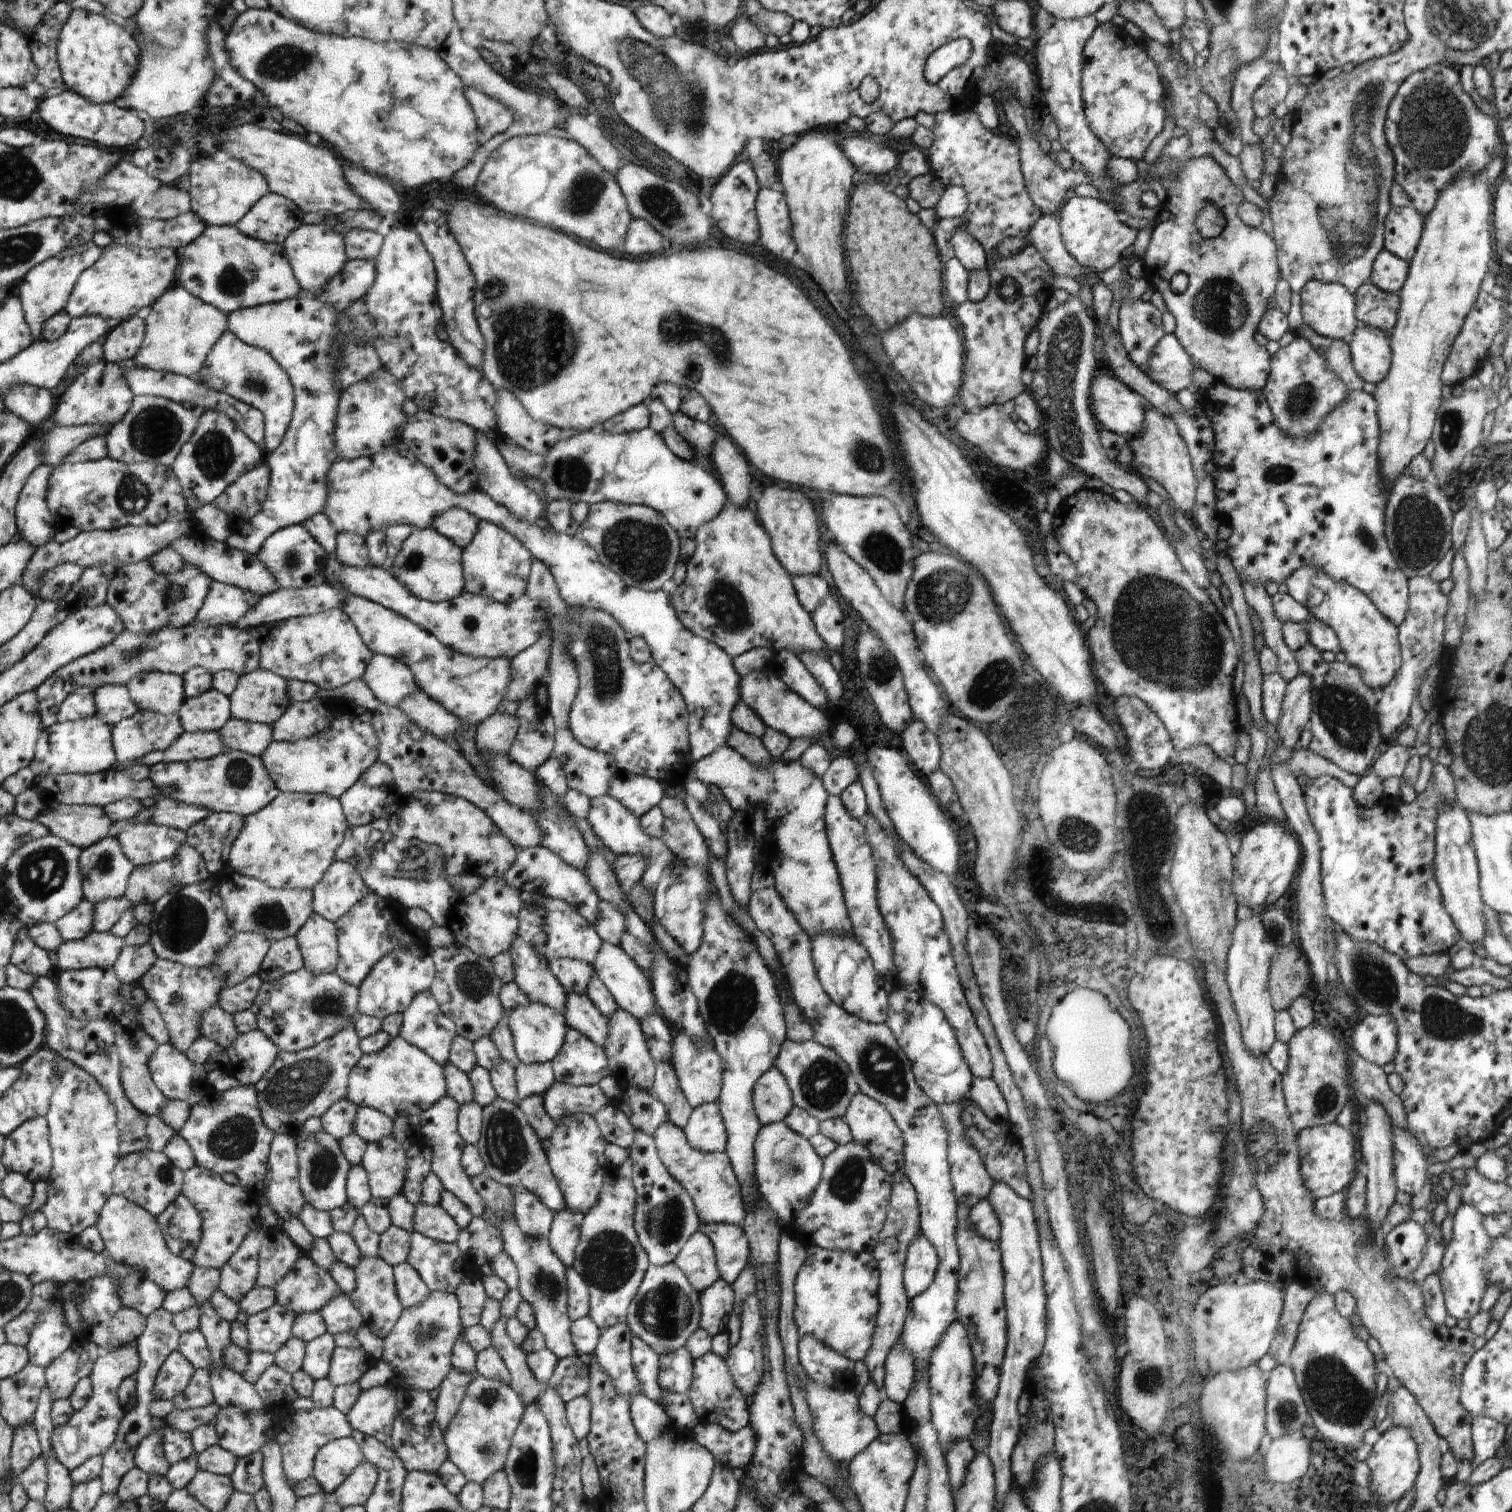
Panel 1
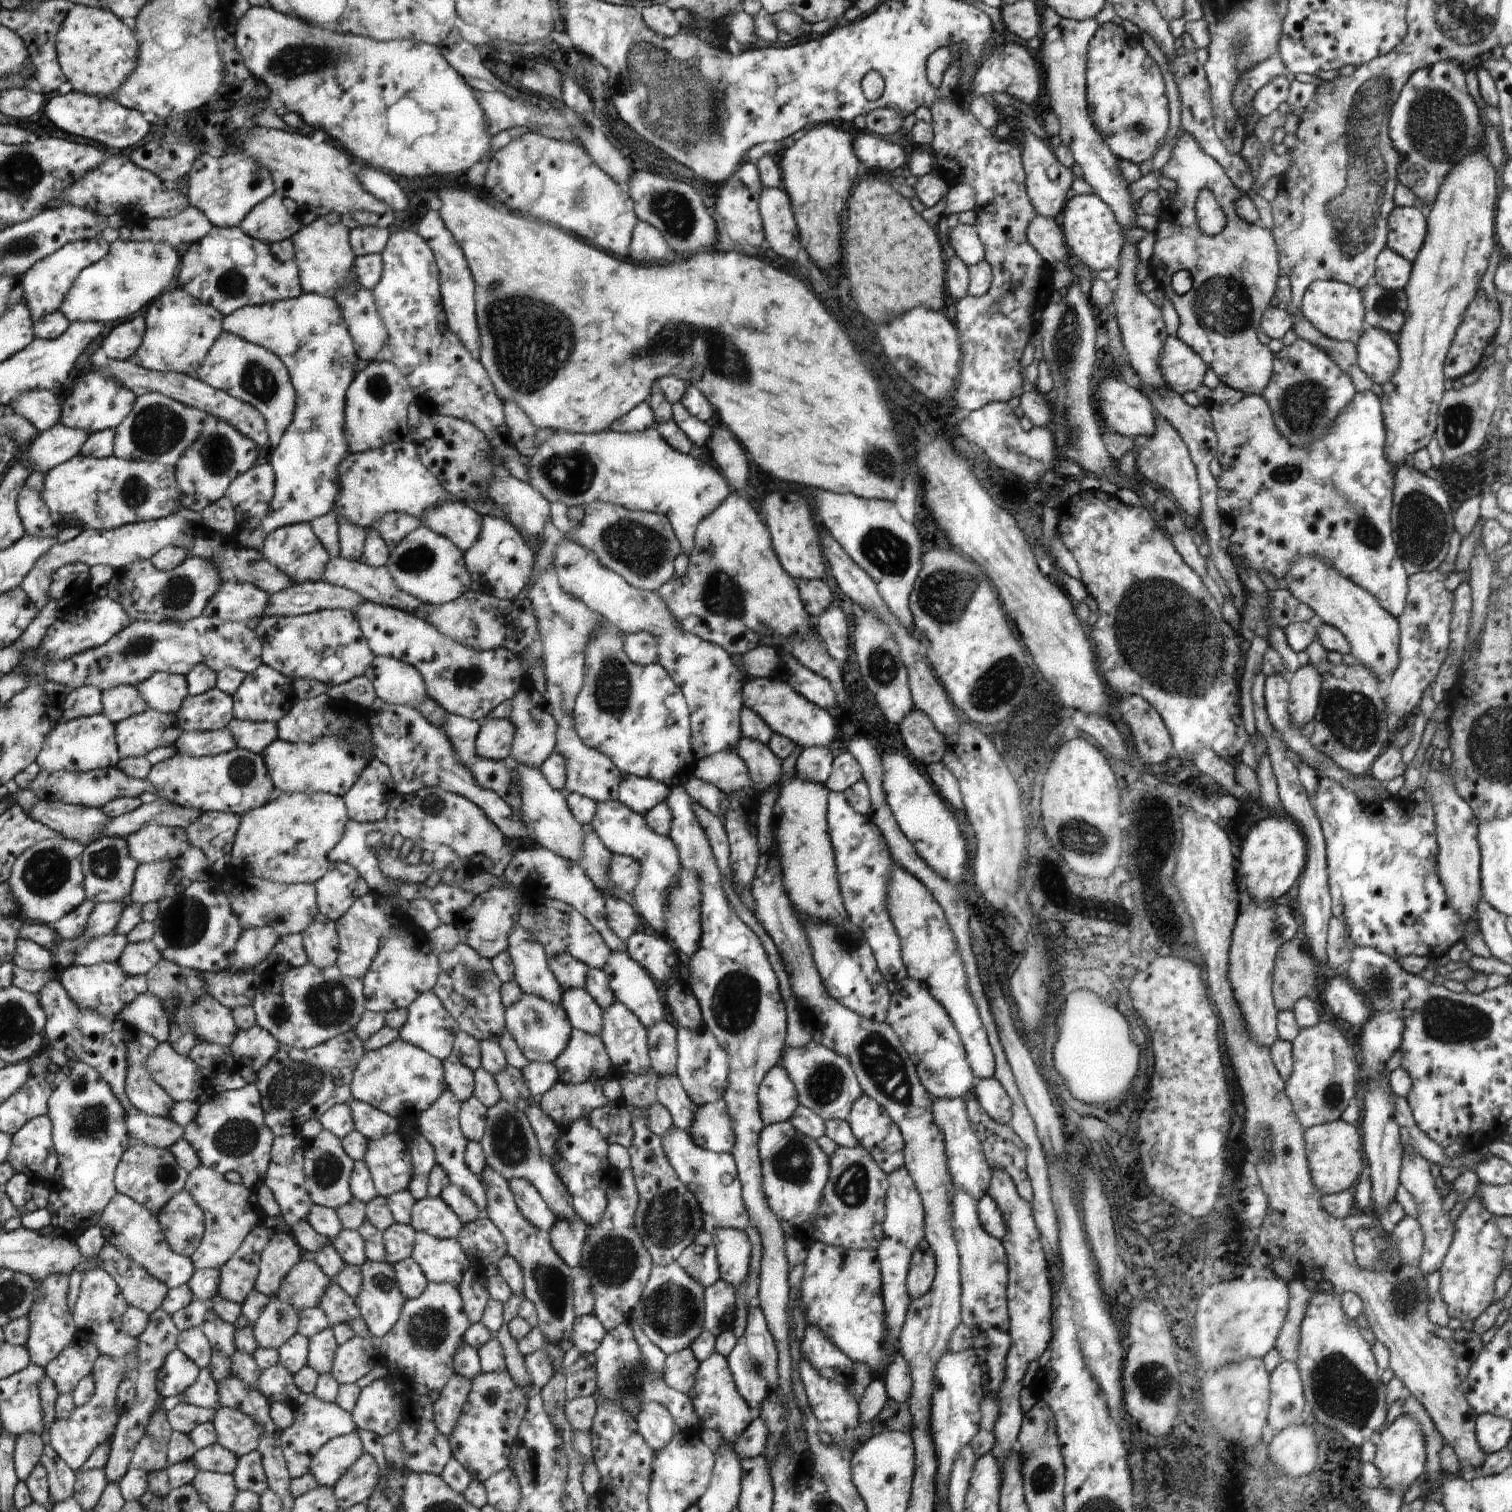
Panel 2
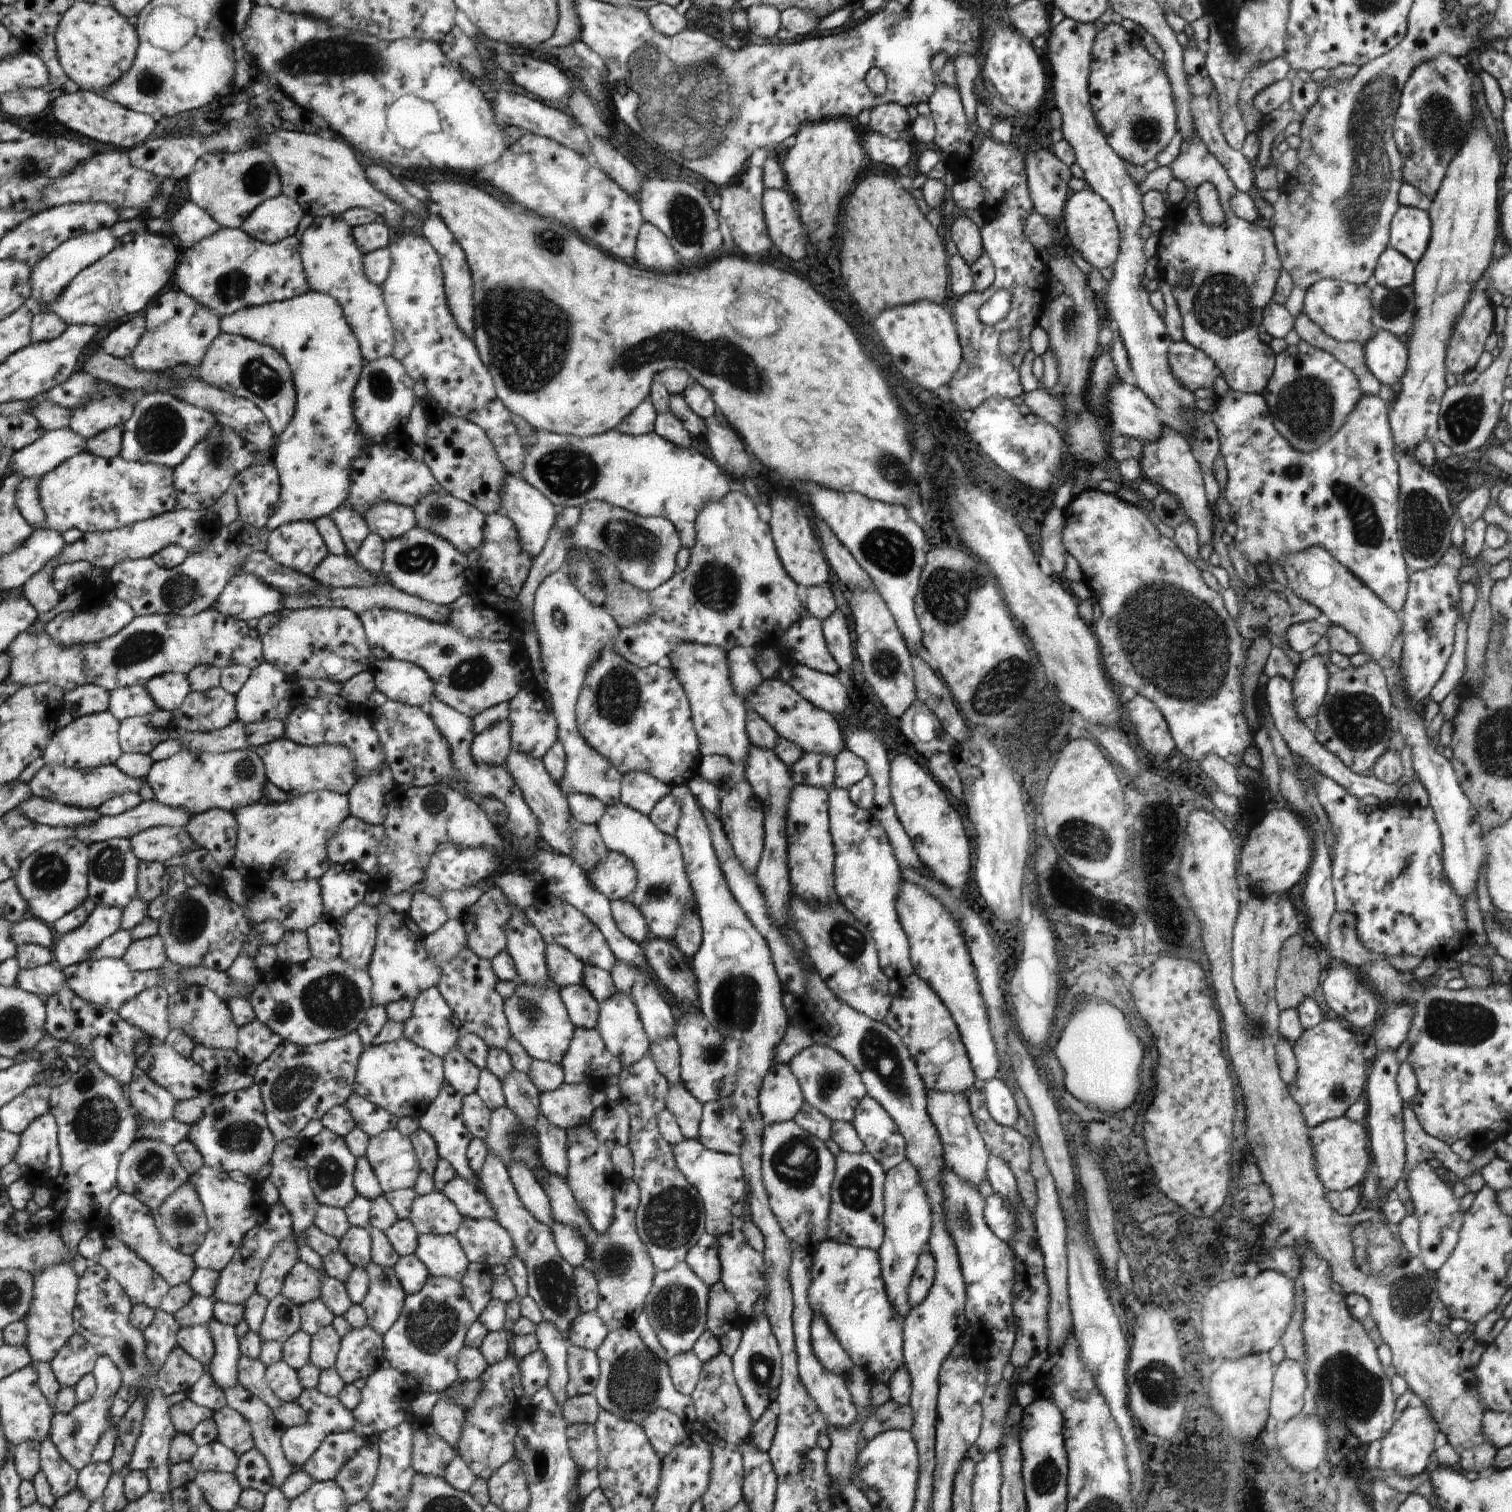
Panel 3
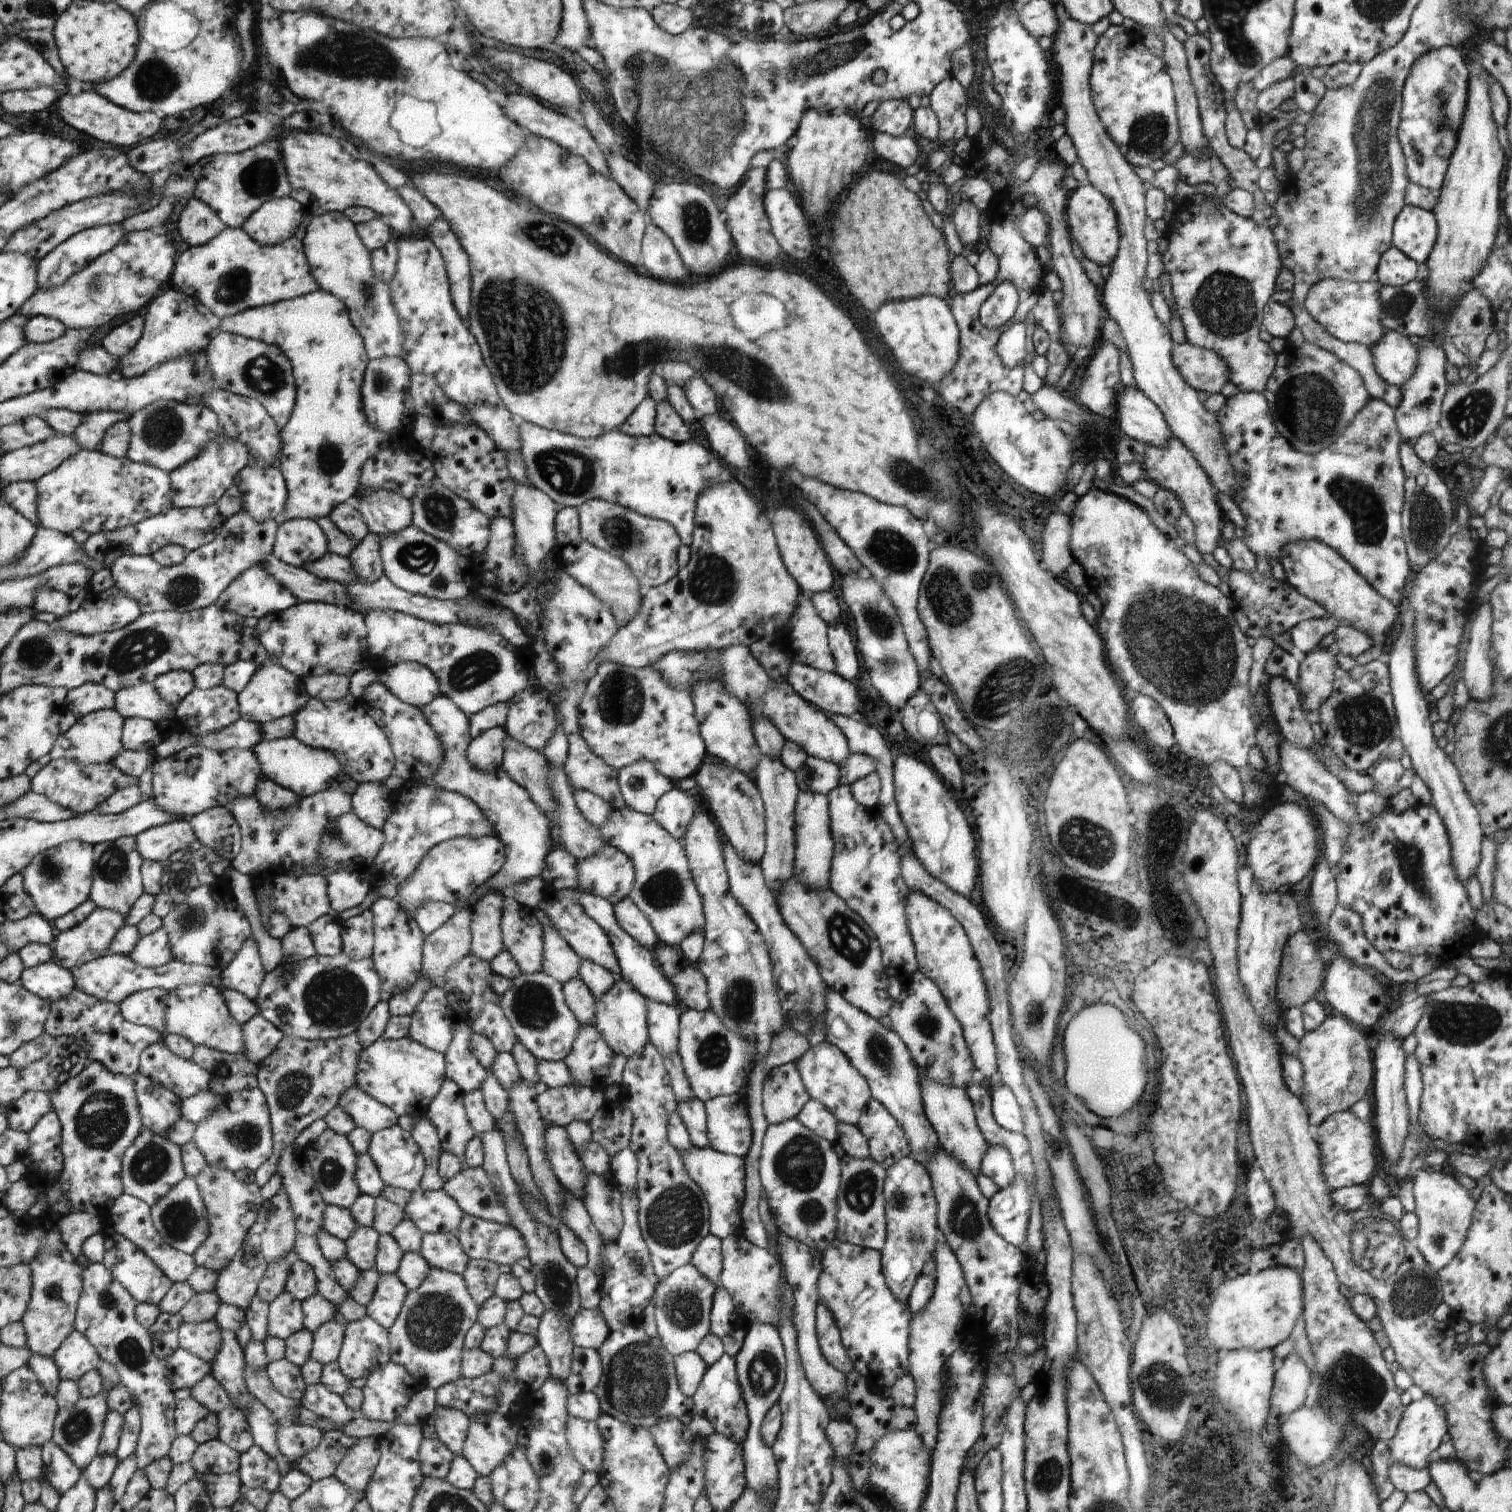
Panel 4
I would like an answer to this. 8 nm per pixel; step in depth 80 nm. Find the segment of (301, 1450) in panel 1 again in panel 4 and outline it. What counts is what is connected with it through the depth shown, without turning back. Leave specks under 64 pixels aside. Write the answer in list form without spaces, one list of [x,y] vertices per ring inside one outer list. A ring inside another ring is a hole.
[[[322,1383],[306,1386],[300,1404],[321,1419],[336,1423],[338,1426],[350,1423],[355,1417],[353,1409],[342,1400],[341,1395],[333,1393]],[[292,1423],[281,1427],[277,1438],[280,1452],[290,1463],[299,1462],[307,1453],[318,1448],[330,1429]]]

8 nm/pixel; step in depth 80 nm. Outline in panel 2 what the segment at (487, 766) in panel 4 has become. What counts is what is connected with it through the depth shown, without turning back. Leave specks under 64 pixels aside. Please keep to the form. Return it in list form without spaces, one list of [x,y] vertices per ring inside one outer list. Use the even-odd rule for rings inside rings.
[[[508,719],[480,720],[480,728],[475,740],[476,752],[484,758],[504,761],[512,754],[513,740],[516,728],[513,721]]]

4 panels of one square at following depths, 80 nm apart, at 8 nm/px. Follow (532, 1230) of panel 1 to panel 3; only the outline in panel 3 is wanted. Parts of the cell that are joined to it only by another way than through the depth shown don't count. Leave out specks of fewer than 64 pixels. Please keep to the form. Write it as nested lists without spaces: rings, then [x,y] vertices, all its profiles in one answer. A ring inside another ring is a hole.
[[[513,1161],[508,1165],[510,1180],[516,1189],[517,1195],[521,1198],[522,1204],[530,1214],[542,1224],[551,1226],[554,1222],[551,1206],[535,1174],[525,1165]]]

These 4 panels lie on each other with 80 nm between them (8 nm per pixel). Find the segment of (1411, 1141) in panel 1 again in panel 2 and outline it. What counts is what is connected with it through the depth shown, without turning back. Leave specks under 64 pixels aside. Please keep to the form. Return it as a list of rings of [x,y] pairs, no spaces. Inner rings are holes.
[[[1404,1148],[1399,1181],[1414,1197],[1414,1202],[1419,1212],[1417,1221],[1420,1223],[1425,1241],[1418,1268],[1426,1276],[1431,1272],[1440,1270],[1453,1239],[1453,1223],[1450,1222],[1449,1212],[1445,1212],[1442,1209],[1442,1200],[1444,1198],[1441,1197],[1435,1188],[1434,1180],[1429,1171],[1429,1160],[1426,1160],[1417,1152],[1406,1151],[1406,1148]]]

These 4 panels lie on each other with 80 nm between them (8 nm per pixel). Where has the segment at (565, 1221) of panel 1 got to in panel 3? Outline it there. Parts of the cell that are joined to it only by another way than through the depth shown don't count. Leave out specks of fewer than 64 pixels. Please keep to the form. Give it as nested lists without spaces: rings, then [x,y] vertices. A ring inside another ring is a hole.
[[[554,1221],[551,1226],[555,1238],[555,1245],[560,1256],[572,1266],[573,1269],[582,1267],[582,1262],[589,1256],[589,1246],[583,1234],[574,1230],[566,1223]]]

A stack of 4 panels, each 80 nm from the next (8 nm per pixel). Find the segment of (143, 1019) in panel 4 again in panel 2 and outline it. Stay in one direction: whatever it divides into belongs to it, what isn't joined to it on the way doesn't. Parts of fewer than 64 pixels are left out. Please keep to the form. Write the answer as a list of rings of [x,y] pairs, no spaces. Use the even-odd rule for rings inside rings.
[[[141,993],[120,1011],[118,1017],[131,1029],[145,1032],[159,1043],[169,1040],[170,1014],[153,994]]]

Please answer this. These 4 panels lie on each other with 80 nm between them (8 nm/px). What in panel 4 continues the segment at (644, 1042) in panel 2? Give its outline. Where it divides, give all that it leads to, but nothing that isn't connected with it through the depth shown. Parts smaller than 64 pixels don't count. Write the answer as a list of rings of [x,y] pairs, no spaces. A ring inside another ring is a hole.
[[[616,980],[613,987],[595,1001],[595,1029],[601,1034],[606,1044],[616,1053],[626,1058],[643,1054],[649,1043],[648,1008],[646,998],[637,989],[624,981]]]

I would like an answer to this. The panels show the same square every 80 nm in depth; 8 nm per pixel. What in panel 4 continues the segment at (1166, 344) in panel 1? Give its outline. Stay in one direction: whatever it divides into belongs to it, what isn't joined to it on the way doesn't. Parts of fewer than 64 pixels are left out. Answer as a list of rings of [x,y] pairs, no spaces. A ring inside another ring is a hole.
[[[1185,341],[1181,344],[1173,343],[1171,357],[1174,366],[1178,369],[1182,378],[1194,390],[1206,390],[1206,392],[1211,392],[1212,394],[1221,392],[1224,383],[1229,380],[1227,364],[1216,351],[1200,348]]]

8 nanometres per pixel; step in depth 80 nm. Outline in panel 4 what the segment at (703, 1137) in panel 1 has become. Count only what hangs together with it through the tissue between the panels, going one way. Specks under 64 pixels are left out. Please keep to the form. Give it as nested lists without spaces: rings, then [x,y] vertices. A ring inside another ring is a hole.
[[[716,1096],[704,1103],[709,1146],[720,1153],[745,1158],[752,1144],[746,1096]]]

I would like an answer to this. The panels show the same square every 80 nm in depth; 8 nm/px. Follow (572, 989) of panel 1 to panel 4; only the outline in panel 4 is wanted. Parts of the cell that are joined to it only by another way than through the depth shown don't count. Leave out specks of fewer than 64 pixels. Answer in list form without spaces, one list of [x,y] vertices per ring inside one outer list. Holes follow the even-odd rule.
[[[552,927],[544,928],[544,960],[542,971],[560,984],[580,976],[581,957]]]

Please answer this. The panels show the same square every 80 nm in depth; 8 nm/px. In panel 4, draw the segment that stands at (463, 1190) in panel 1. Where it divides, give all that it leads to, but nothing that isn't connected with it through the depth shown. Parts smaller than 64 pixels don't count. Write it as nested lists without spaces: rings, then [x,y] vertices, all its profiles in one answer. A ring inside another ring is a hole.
[[[446,1077],[440,1094],[430,1104],[426,1115],[437,1129],[441,1150],[457,1156],[462,1169],[468,1168],[465,1152],[476,1136],[466,1117],[464,1096],[465,1093],[458,1084]]]

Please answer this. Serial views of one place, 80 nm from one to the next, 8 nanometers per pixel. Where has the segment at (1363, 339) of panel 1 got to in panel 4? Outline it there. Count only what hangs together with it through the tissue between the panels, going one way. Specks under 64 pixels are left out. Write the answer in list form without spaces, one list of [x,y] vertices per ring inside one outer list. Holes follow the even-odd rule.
[[[1386,331],[1382,338],[1370,347],[1378,376],[1388,385],[1394,384],[1400,388],[1414,374],[1418,356],[1416,344],[1419,343],[1413,338],[1398,334],[1396,331]]]

